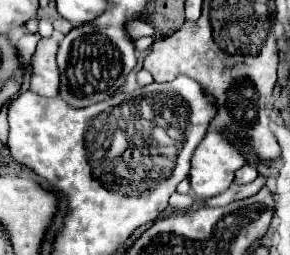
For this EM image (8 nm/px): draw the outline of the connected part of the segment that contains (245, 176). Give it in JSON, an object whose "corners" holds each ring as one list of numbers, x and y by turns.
{"corners":[[245,164,235,172,235,184,249,184,257,178,257,168,253,164]]}

